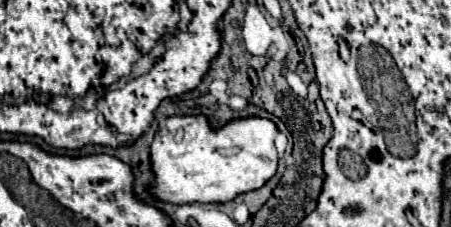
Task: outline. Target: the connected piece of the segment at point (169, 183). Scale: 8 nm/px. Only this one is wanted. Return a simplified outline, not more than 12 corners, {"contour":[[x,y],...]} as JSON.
{"contour":[[170,117],[152,143],[162,201],[226,203],[274,177],[276,125]]}

